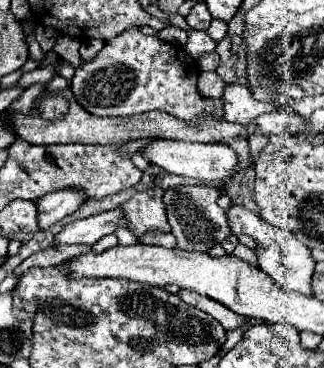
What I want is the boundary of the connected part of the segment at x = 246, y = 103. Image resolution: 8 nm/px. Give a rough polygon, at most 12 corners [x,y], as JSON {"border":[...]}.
{"border":[[228,84],[224,118],[254,126],[258,114],[274,112],[266,100],[254,100],[248,86]]}

